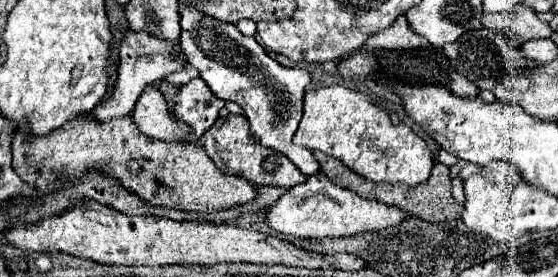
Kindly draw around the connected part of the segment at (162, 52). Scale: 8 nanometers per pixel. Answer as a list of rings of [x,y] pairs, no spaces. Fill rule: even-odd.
[[[127,32],[121,42],[119,56],[121,56],[121,64],[117,70],[119,76],[117,76],[117,86],[113,90],[113,96],[109,100],[101,102],[97,108],[93,108],[95,118],[99,118],[101,122],[111,120],[111,118],[119,118],[119,116],[127,116],[133,110],[133,106],[135,106],[137,98],[141,96],[141,92],[145,90],[145,86],[155,84],[159,80],[165,80],[173,72],[183,70],[187,64],[185,54],[177,44],[163,42],[147,32]]]

